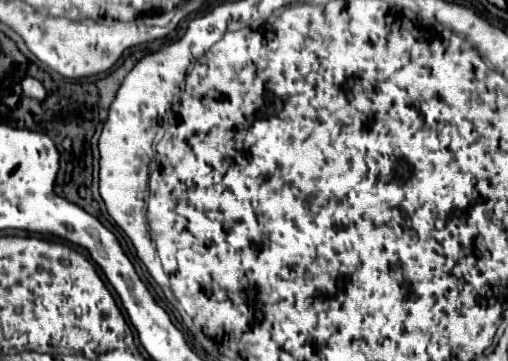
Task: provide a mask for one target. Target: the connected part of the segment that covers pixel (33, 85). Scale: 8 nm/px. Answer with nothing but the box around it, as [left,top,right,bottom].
[21,76,47,101]

